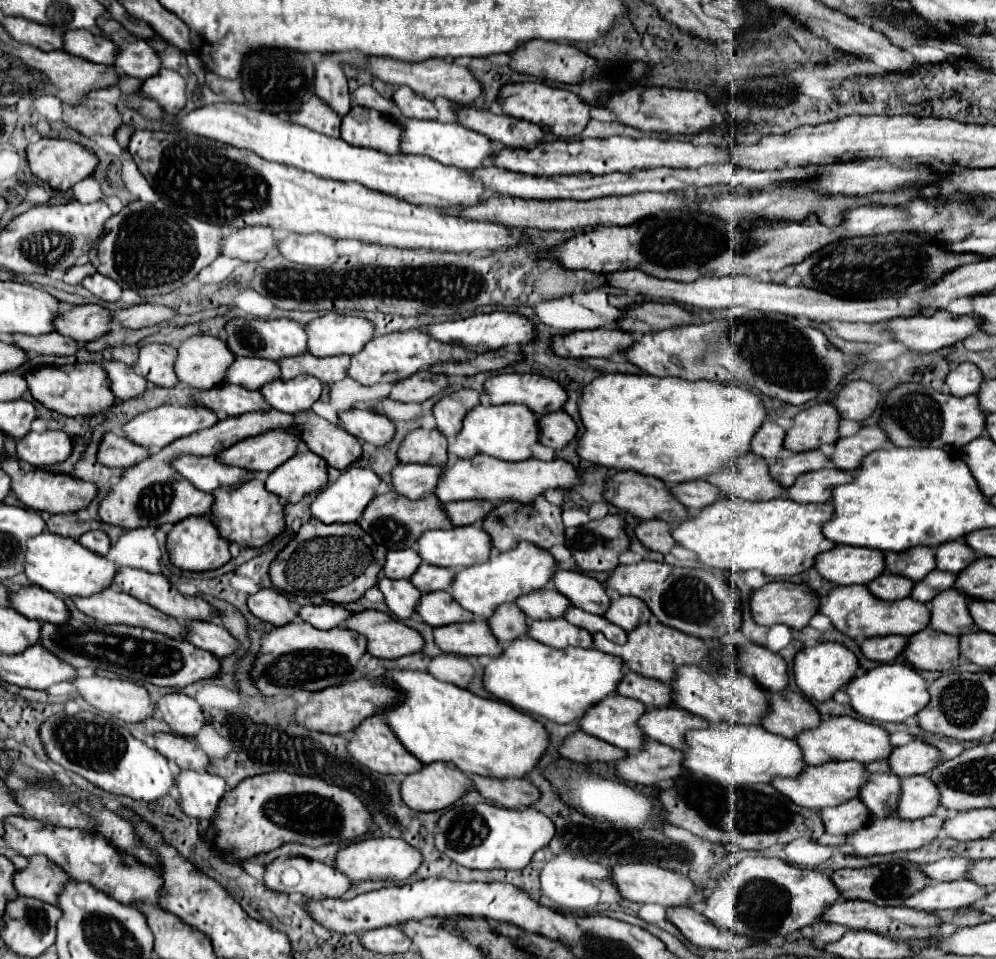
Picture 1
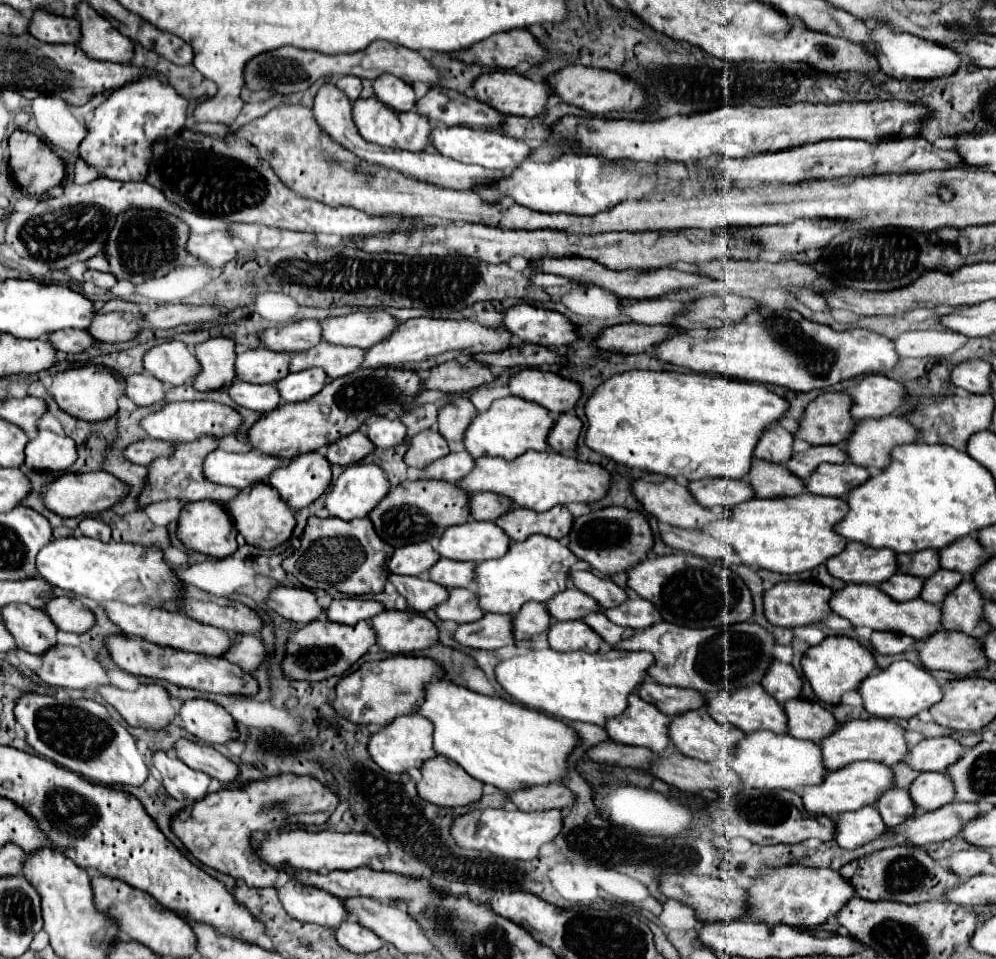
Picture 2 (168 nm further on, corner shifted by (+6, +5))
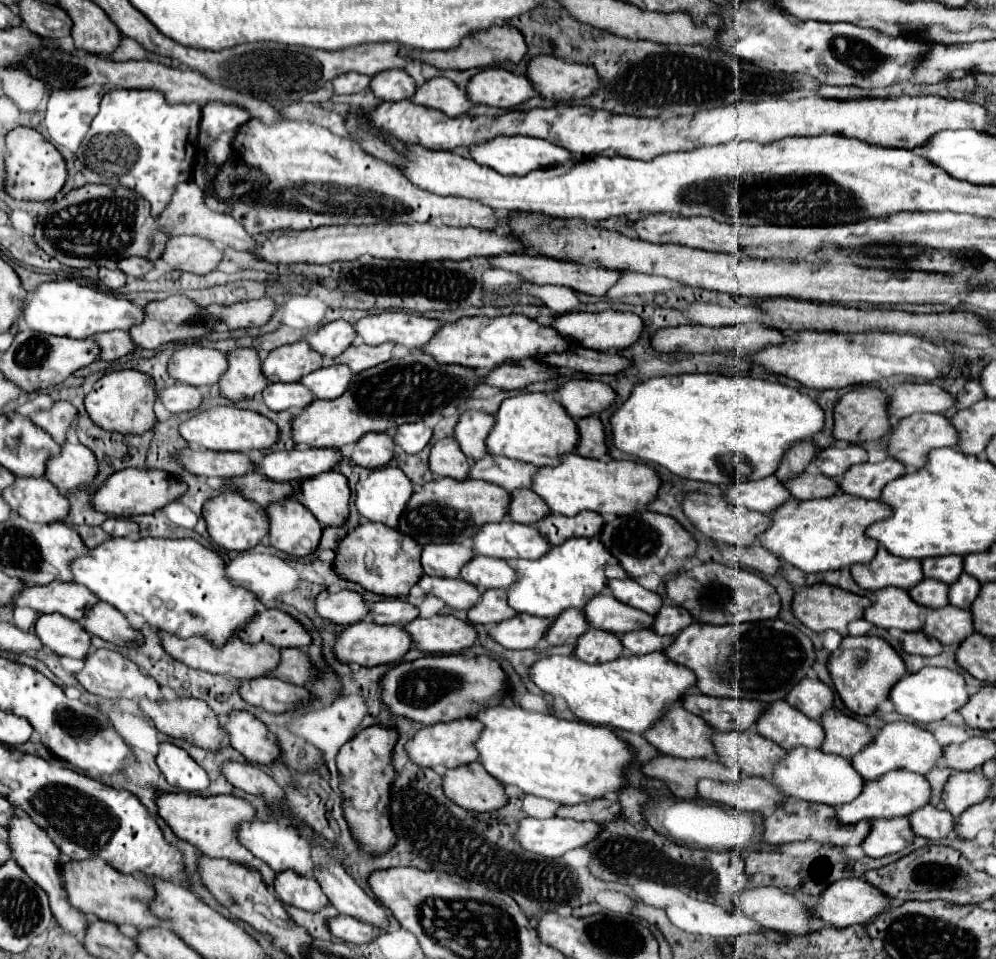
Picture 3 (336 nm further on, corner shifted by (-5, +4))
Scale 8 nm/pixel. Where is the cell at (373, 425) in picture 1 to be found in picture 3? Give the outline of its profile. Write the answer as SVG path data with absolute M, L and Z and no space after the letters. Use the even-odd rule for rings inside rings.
M423 422L415 424L403 424L395 430L395 440L407 454L421 452L433 438L433 430L427 428Z

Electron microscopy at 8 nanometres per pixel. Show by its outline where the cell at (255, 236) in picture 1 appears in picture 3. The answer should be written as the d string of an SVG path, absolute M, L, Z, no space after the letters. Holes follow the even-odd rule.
M175 236L167 240L163 256L159 258L165 260L171 268L193 274L207 274L217 268L221 260L221 250L199 236Z

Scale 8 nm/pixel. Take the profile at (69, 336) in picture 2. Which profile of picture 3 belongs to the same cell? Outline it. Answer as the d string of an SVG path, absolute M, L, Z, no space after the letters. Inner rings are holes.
M123 330L103 332L103 334L95 336L95 340L101 346L101 360L107 360L107 362L119 360L119 358L123 358L123 356L137 350L137 346L131 340L129 332L123 332Z

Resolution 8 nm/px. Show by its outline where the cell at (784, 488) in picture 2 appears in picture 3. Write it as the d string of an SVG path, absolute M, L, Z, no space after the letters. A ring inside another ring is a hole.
M803 472L801 476L793 478L787 484L789 492L797 498L797 500L813 500L813 498L829 498L841 492L837 480L827 478L823 474L811 474L811 472Z

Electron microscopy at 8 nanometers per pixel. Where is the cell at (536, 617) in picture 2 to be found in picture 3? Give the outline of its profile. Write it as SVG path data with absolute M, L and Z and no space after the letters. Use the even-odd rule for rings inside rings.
M569 608L553 620L551 628L545 634L545 640L549 640L551 646L567 644L569 640L577 640L581 636L581 632L587 632L587 626L589 626L589 622L587 622L585 614L581 610Z

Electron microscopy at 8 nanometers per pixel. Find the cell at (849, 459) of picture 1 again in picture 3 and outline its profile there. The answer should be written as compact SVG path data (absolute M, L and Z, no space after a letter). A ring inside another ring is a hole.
M913 414L909 418L899 420L899 424L893 428L893 432L887 436L885 442L893 458L903 462L909 470L919 470L927 466L927 456L933 448L943 448L943 446L957 448L959 434L951 424L951 420L943 414Z

